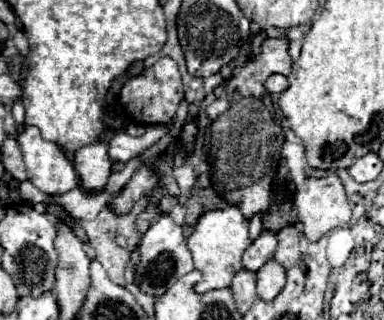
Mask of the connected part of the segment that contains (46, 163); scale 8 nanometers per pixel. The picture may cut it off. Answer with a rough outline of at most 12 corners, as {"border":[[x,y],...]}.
{"border":[[36,127],[18,135],[28,179],[48,195],[78,187],[76,171]]}

